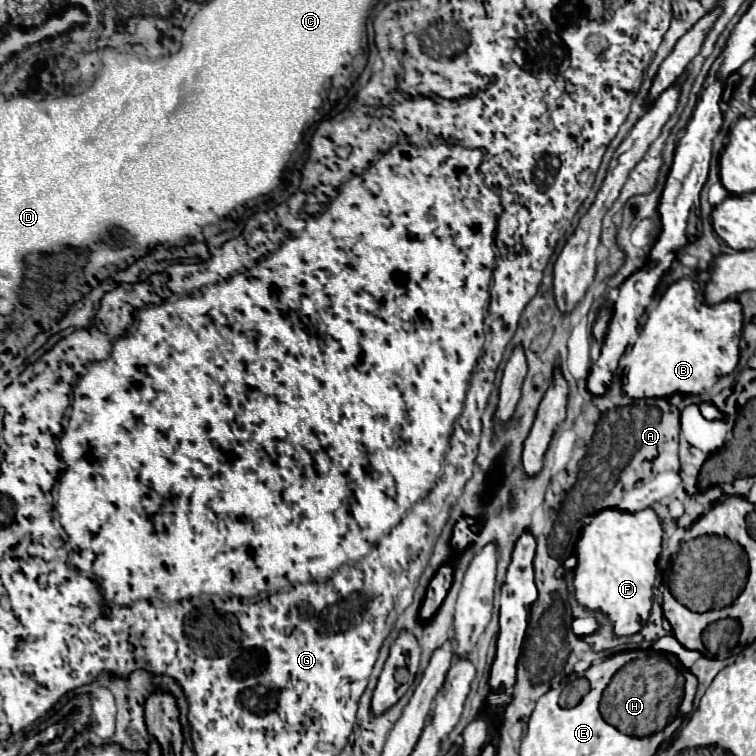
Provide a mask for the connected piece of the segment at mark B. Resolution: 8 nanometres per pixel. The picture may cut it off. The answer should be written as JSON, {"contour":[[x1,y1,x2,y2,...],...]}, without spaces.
{"contour":[[679,279,667,287,657,305,651,309,647,323,641,329,637,343,631,349,631,365,627,375,621,377,623,391,629,397,671,397,673,393,693,393,699,395,709,391,719,377,729,375,739,361,739,339,743,329,741,303,727,299,717,305,707,305,703,297,703,285,693,279]]}

